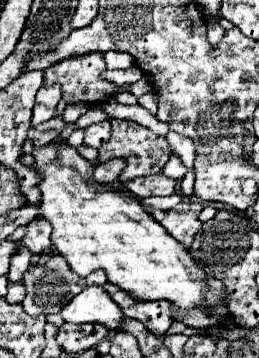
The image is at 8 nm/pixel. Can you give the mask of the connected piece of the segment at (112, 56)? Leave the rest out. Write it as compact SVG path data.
M107 51L103 57L105 57L105 65L107 65L109 69L129 69L129 67L133 65L131 55L127 55L127 53Z

